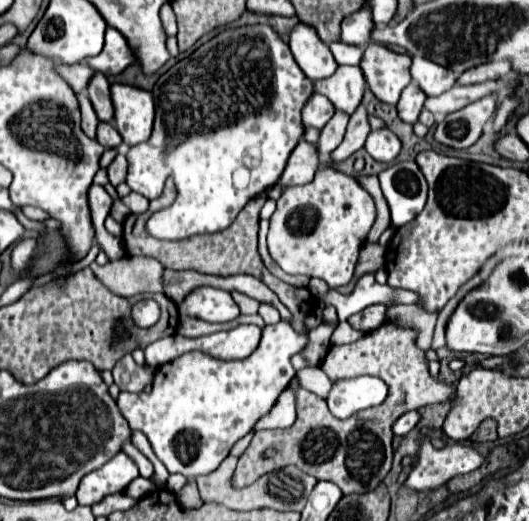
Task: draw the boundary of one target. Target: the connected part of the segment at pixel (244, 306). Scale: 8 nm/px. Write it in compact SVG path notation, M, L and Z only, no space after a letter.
M233 292L233 298L237 302L237 306L241 308L241 314L257 314L257 308L259 308L259 302L251 300L249 296L243 296L239 292Z

